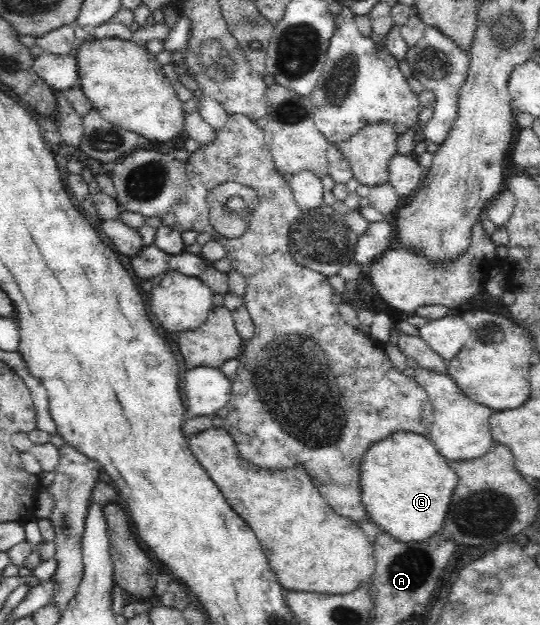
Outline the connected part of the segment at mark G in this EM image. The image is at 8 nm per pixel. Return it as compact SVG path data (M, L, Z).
M397 433L391 435L391 439L387 438L383 443L375 443L375 447L371 447L367 459L363 459L359 486L366 513L373 523L379 525L383 533L391 535L397 542L425 543L443 527L443 519L451 505L457 482L456 471L451 469L450 462L437 453L428 437L416 433Z

